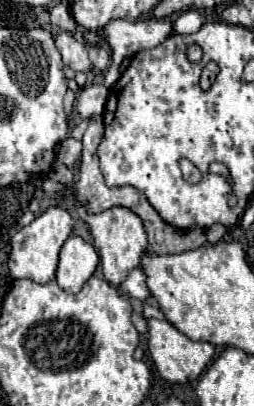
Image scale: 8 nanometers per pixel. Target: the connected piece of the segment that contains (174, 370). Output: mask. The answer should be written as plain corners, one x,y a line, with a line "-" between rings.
149,318
147,320
147,326
149,326
149,352
151,352
151,358
155,362
155,368
157,372
161,374
161,378
165,378
167,382
179,382
179,384
185,384
185,382
191,382
191,380
197,380
203,372
203,368
207,368
213,360
213,354
215,354
215,348
207,342
195,342
195,340
189,340
183,332
179,332
173,324
169,324
167,320
157,320
157,318

